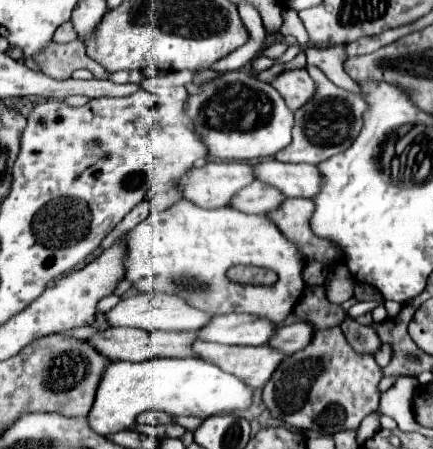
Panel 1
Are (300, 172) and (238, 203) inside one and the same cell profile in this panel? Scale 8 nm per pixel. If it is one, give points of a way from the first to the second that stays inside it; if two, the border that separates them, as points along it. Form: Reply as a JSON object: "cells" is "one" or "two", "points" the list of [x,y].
{"cells":"two","points":[[255,179],[257,181],[260,181],[261,183],[264,183],[265,185],[270,185],[271,187],[278,189],[286,198]]}

